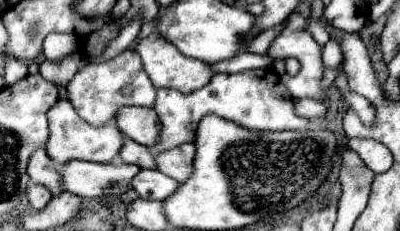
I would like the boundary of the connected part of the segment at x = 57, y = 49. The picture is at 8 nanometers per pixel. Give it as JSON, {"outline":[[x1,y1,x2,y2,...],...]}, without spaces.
{"outline":[[49,34,43,42,43,52,49,62,59,64,63,58,77,52,77,38,73,34]]}

